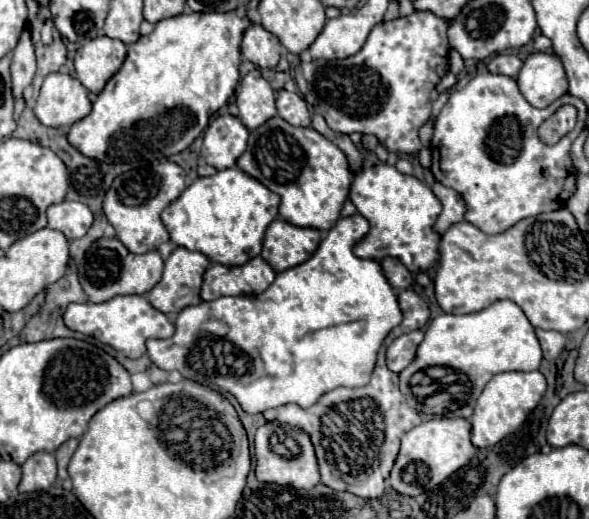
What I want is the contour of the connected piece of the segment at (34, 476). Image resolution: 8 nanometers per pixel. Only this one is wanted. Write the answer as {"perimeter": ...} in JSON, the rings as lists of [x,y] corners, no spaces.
{"perimeter":[[[35,453],[23,465],[23,479],[19,483],[19,491],[43,491],[55,483],[57,465],[51,453]]]}

